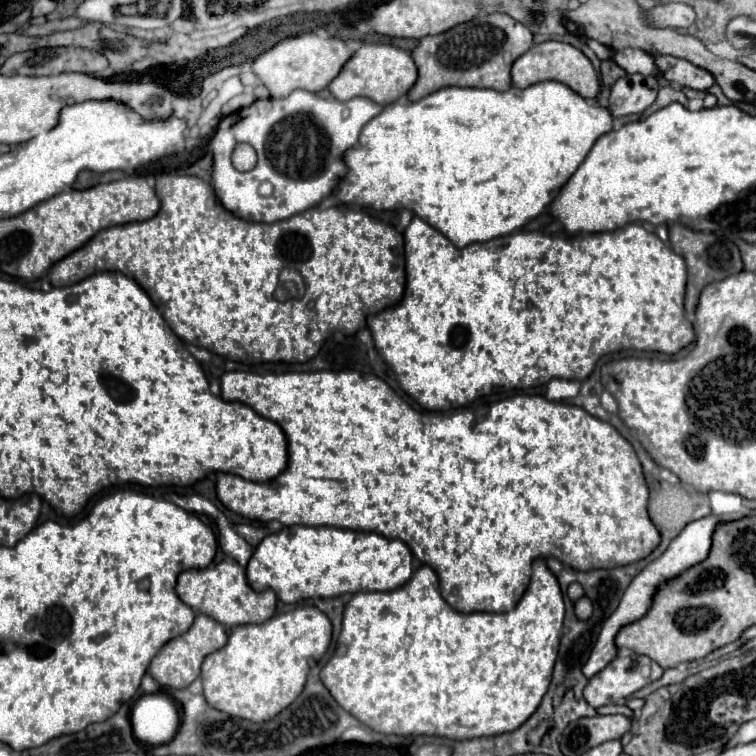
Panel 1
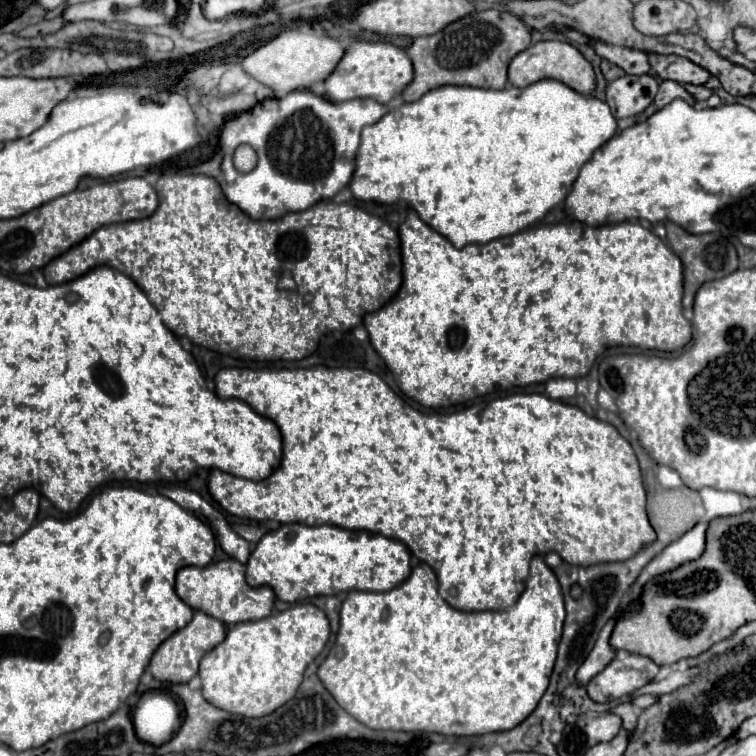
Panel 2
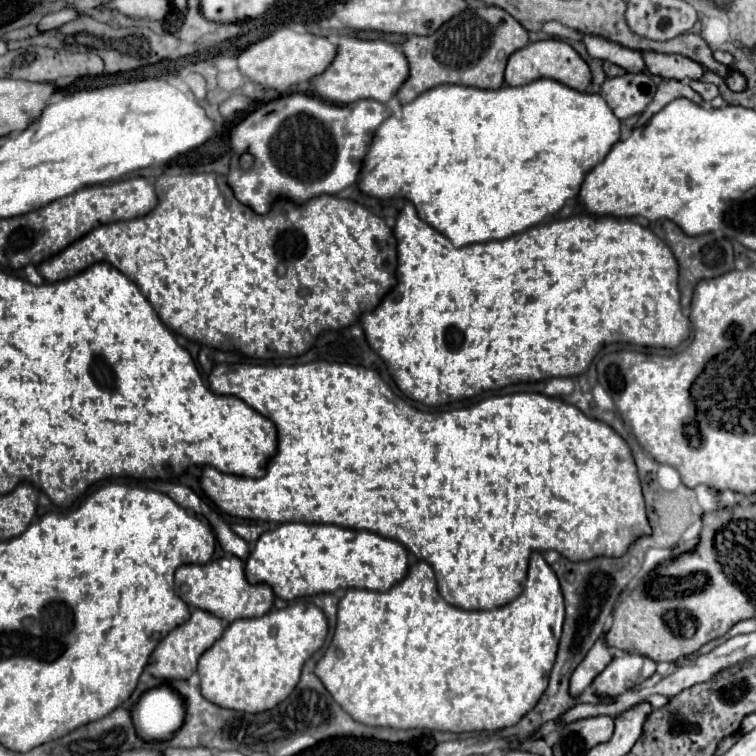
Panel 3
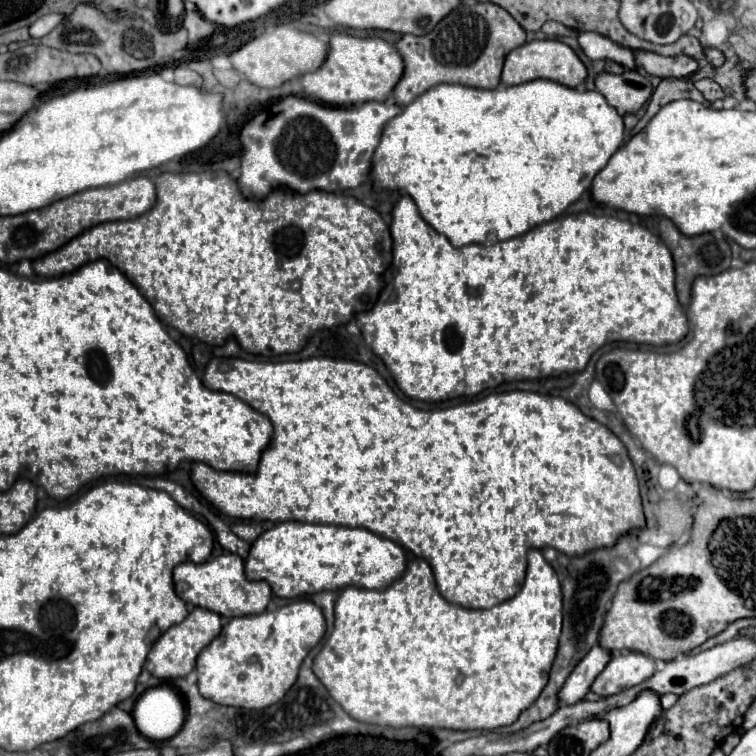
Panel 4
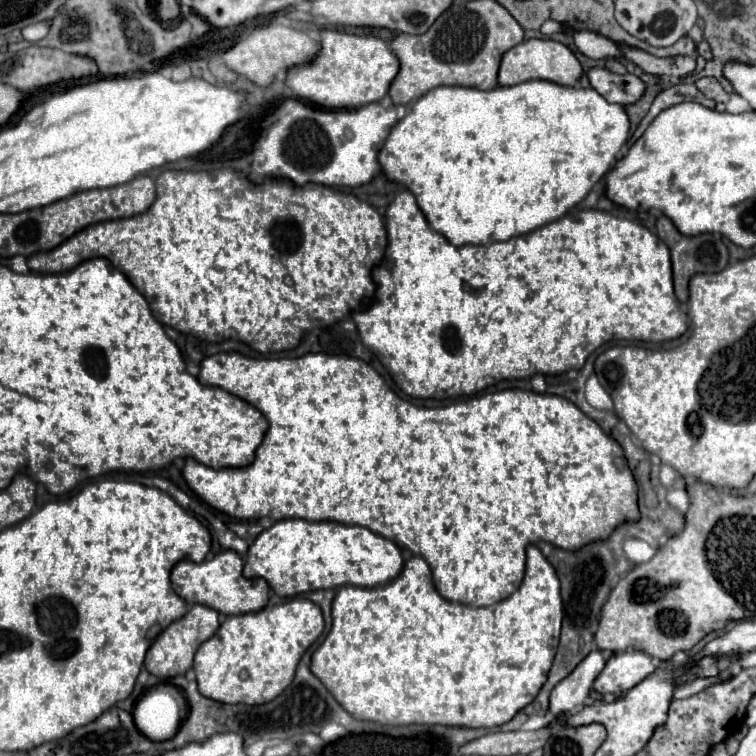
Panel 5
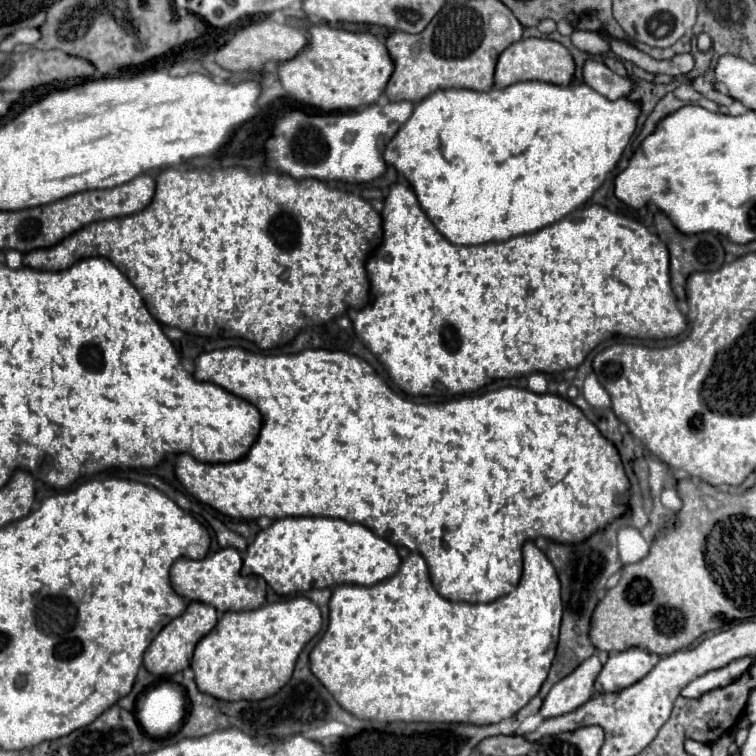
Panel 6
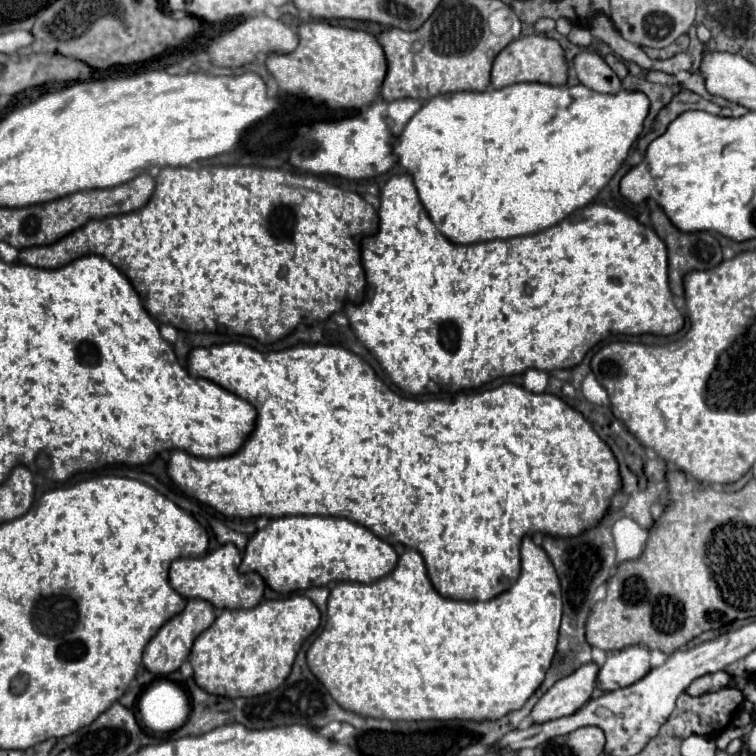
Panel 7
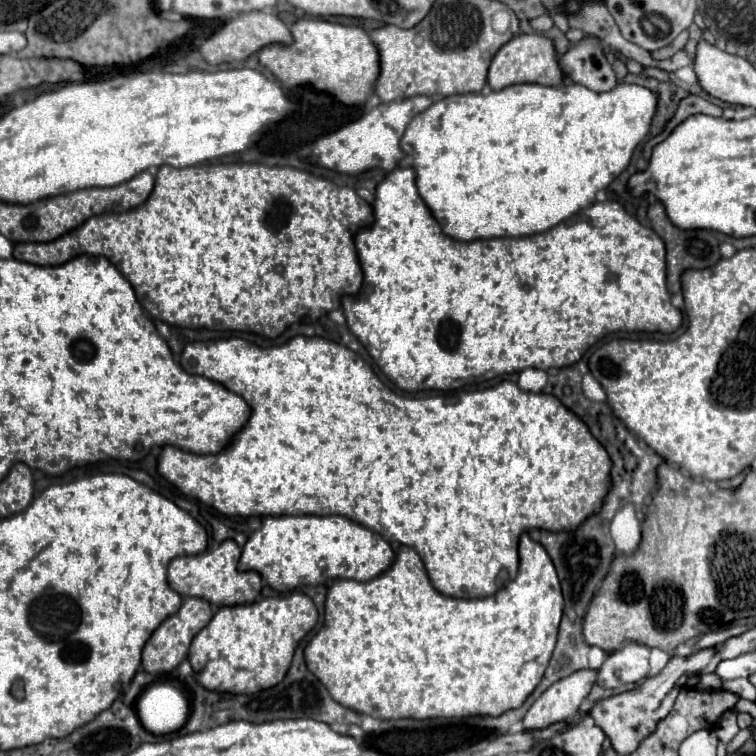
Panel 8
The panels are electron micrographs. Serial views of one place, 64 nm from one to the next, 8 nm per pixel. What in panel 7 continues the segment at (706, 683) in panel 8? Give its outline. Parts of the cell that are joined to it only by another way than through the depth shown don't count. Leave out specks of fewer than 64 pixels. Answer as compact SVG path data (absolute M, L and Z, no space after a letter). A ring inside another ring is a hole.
M720 670L720 672L714 672L714 674L706 674L706 676L696 678L696 680L688 686L686 692L688 692L690 696L702 696L702 694L706 694L706 692L714 692L714 690L720 690L720 688L728 686L732 680L734 680L734 676L732 676L730 672Z

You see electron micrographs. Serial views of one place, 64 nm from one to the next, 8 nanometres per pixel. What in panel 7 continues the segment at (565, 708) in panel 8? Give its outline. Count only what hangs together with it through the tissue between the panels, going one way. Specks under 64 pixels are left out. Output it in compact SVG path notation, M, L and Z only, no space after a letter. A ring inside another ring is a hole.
M588 662L580 666L576 672L572 672L566 678L560 678L534 706L532 718L536 724L570 716L576 710L580 710L588 700L596 684L600 666L596 662Z

